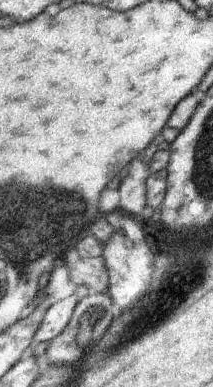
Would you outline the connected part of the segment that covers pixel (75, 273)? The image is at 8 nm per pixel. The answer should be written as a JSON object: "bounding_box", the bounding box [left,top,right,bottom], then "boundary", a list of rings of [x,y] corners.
{"bounding_box":[62,257,109,292],"boundary":[[[103,257],[79,258],[74,263],[62,262],[69,271],[69,277],[76,285],[85,285],[89,291],[102,292],[109,287],[109,275]]]}

